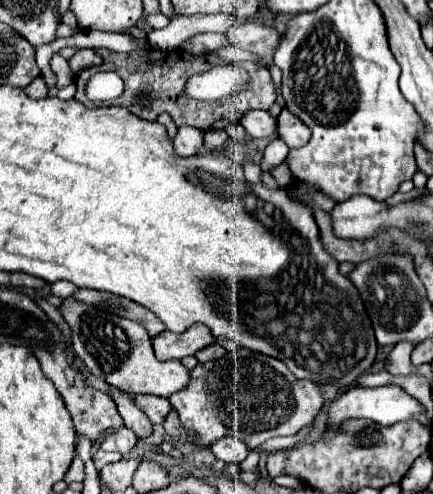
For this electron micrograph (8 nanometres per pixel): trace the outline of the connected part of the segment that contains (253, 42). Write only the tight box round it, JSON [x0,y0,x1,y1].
[227,22,283,66]

